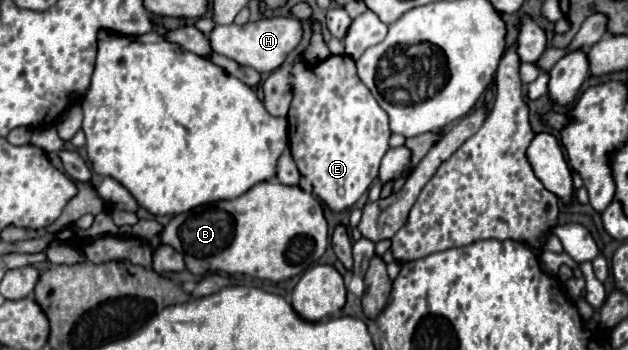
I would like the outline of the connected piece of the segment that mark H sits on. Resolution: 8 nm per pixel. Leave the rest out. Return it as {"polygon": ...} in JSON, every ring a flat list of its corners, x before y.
{"polygon":[[274,16,274,18,260,18,256,22,246,22,242,26,238,24,228,24,228,26,216,26,210,34,210,44,212,50,236,60,242,66,250,66,258,70,260,74,270,74,274,68,280,68,290,52,296,50,296,46,302,40,302,24,294,18,286,16]]}

